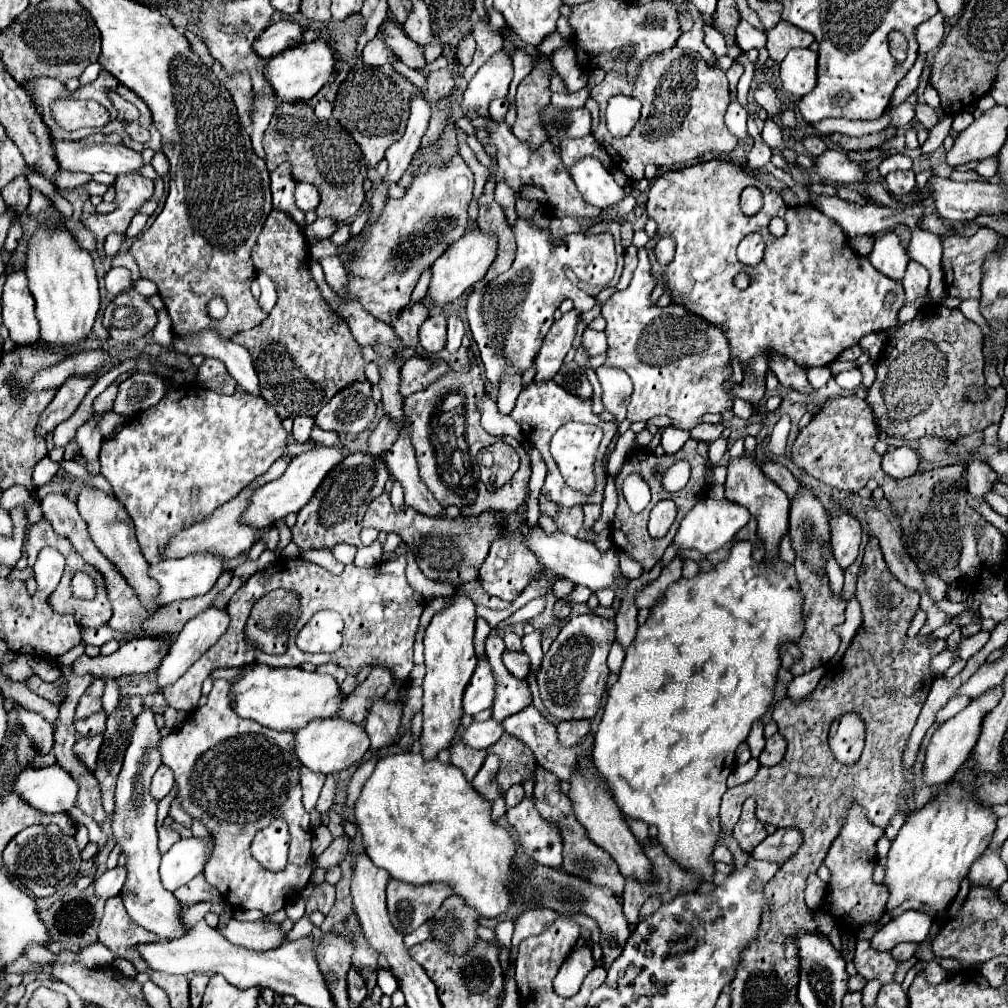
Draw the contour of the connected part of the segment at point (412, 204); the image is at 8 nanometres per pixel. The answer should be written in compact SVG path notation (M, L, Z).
M455 154L451 160L431 166L427 172L419 172L413 176L411 184L405 188L403 198L387 198L385 208L377 222L365 226L357 236L353 236L349 244L349 252L343 254L343 268L347 274L347 296L351 300L357 300L369 314L373 314L377 320L391 324L399 318L399 312L409 304L411 292L419 280L419 276L437 260L437 256L443 256L447 248L465 236L469 226L469 214L467 208L471 204L473 196L473 172L461 158L461 154Z

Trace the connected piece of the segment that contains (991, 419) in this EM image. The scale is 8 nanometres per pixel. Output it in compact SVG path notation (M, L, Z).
M923 306L915 320L905 322L887 340L877 362L877 378L867 390L865 402L873 408L879 430L909 442L921 436L957 440L975 430L999 424L1007 398L1003 386L995 390L987 388L989 400L985 404L965 404L965 388L969 384L981 384L983 388L985 384L981 340L979 326L967 320L959 308Z

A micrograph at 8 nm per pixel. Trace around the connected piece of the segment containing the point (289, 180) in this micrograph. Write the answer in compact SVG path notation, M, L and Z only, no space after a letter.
M281 164L271 172L271 192L273 192L273 208L289 214L299 226L305 226L305 216L297 208L293 190L295 190L295 180L289 172L289 164Z

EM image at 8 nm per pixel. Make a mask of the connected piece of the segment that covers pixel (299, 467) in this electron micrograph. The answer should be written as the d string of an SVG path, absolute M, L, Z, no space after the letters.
M319 446L315 450L309 450L309 452L303 452L303 454L295 456L291 460L291 464L287 466L287 470L283 472L283 476L267 482L265 486L261 486L253 492L251 504L243 512L243 522L249 524L249 526L257 526L257 528L269 528L271 524L285 518L287 514L299 512L299 508L303 508L307 504L307 500L311 500L315 496L315 492L321 486L321 482L325 480L325 476L337 464L341 464L343 458L345 458L343 448L335 448L335 446L329 446L329 448Z

